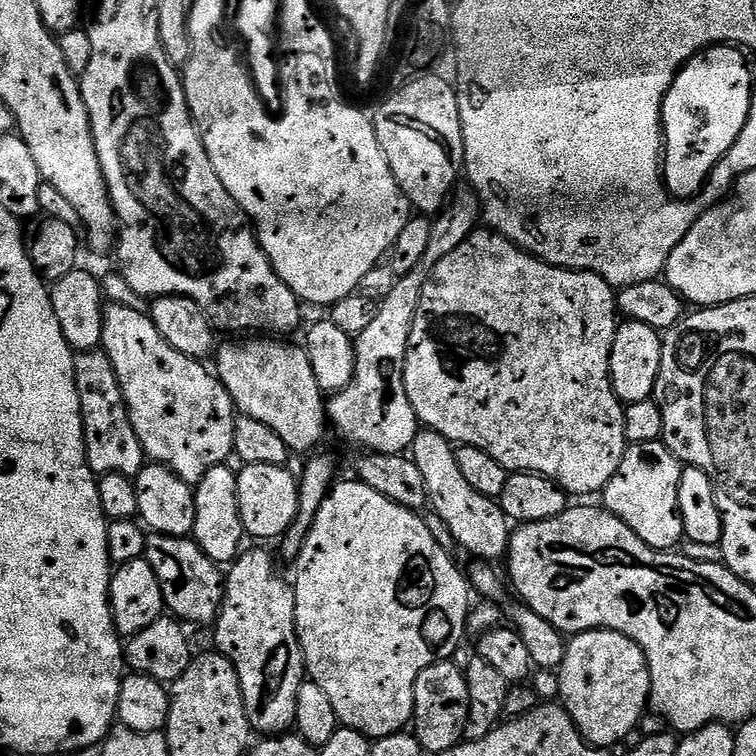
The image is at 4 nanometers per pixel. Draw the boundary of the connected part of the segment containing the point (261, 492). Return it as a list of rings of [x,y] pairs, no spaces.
[[[246,464],[236,472],[238,482],[238,510],[242,526],[253,541],[279,541],[294,522],[299,508],[300,485],[297,477],[288,473],[287,467],[279,468],[269,464]]]

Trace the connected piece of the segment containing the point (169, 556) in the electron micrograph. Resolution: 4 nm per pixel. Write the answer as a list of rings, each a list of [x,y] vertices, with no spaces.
[[[149,535],[143,559],[154,566],[154,574],[158,574],[158,582],[162,586],[164,607],[175,619],[189,625],[215,625],[216,618],[220,615],[220,604],[224,601],[225,577],[221,565],[212,561],[195,539]]]

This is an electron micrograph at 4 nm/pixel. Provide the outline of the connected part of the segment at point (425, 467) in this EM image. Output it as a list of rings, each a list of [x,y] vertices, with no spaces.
[[[420,430],[413,440],[410,449],[410,459],[418,466],[422,474],[422,482],[426,482],[426,494],[430,508],[436,511],[436,516],[448,527],[448,532],[480,562],[496,562],[508,550],[510,521],[500,508],[499,503],[491,496],[478,494],[458,467],[456,448],[452,441],[442,434],[431,430]]]

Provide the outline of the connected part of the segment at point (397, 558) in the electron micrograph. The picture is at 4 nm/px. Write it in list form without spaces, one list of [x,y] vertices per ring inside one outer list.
[[[359,479],[344,480],[335,485],[328,493],[316,521],[310,530],[300,555],[294,561],[296,567],[296,633],[300,639],[300,649],[304,655],[304,666],[307,679],[313,680],[330,698],[334,714],[343,727],[358,730],[369,741],[375,742],[393,736],[396,732],[405,731],[411,725],[414,714],[414,682],[422,670],[432,664],[448,662],[453,659],[456,647],[464,636],[464,627],[468,624],[468,596],[470,585],[465,573],[448,557],[448,552],[436,541],[434,533],[428,529],[426,521],[411,508],[404,508],[398,502],[378,494],[369,484],[361,484]]]

